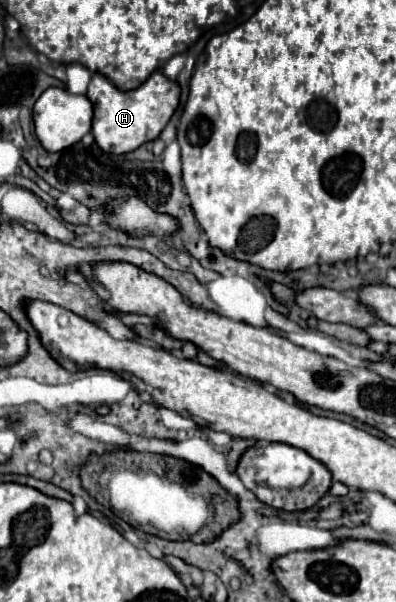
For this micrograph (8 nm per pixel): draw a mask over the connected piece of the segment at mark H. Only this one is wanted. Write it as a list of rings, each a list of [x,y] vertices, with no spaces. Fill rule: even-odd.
[[[158,69],[140,87],[122,91],[104,75],[94,73],[86,97],[94,105],[92,135],[96,143],[102,147],[102,151],[120,155],[120,153],[130,153],[138,149],[142,143],[154,141],[160,135],[160,131],[166,127],[166,123],[170,121],[172,113],[180,103],[180,85],[176,81],[170,81]]]

